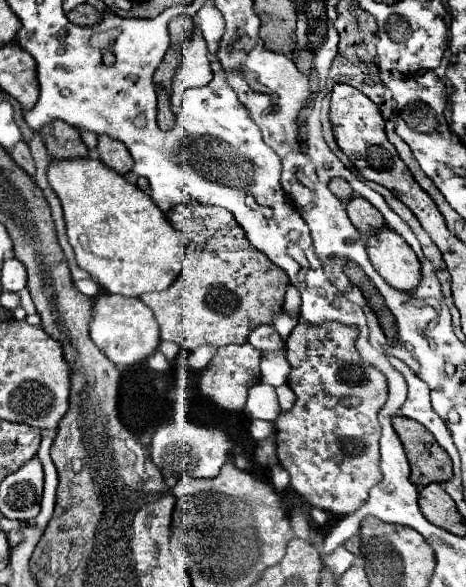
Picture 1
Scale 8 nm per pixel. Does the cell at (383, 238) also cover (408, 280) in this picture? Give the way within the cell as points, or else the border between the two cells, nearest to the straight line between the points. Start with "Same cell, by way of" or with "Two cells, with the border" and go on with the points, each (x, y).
Same cell, by way of (396, 259)

